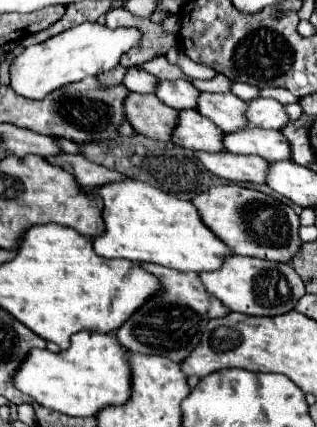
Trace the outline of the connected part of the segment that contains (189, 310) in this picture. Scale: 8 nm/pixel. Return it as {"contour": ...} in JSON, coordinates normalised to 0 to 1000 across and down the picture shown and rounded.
{"contour":[[[451,625],[514,663],[514,681],[470,700],[375,775],[369,794],[388,813],[420,827],[451,831],[514,831],[552,850],[577,850],[590,831],[628,808],[640,785],[640,761],[659,747],[710,742],[729,728],[672,691],[653,686],[628,644],[615,639],[571,639],[571,635],[527,635],[521,625]]]}

